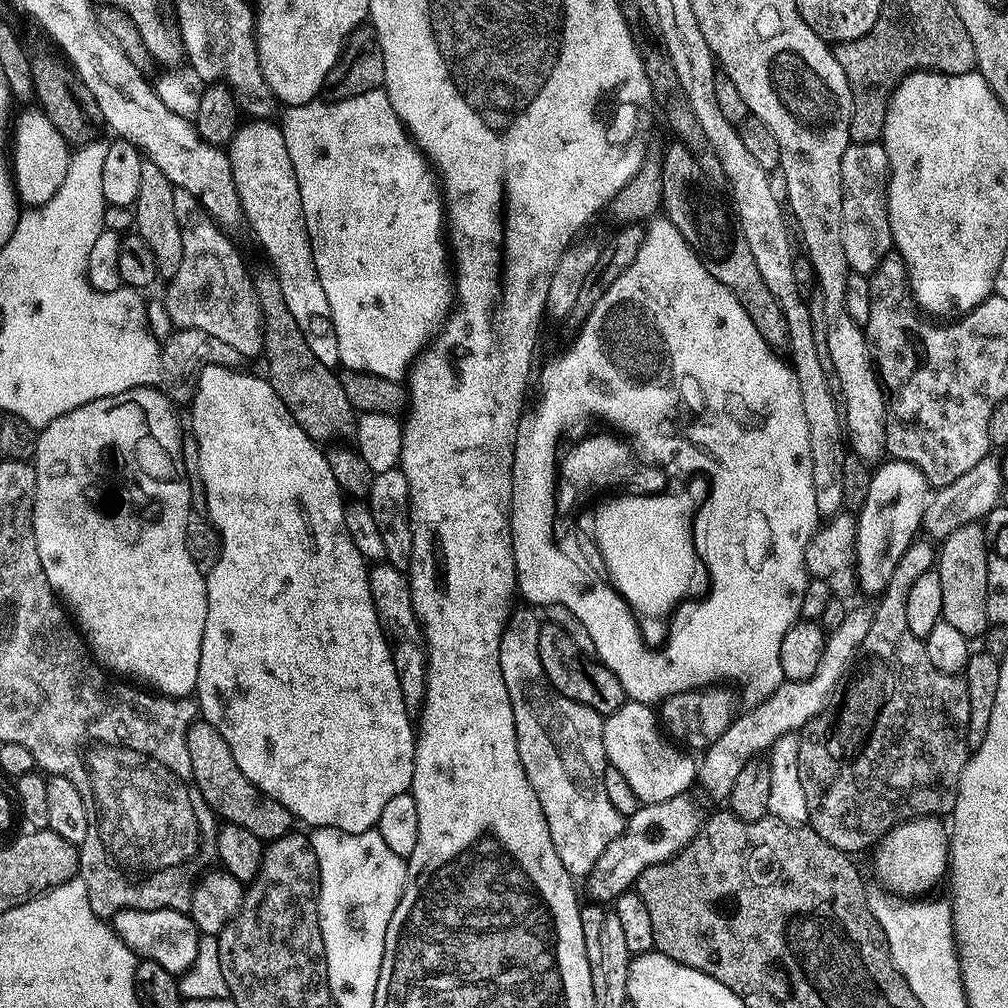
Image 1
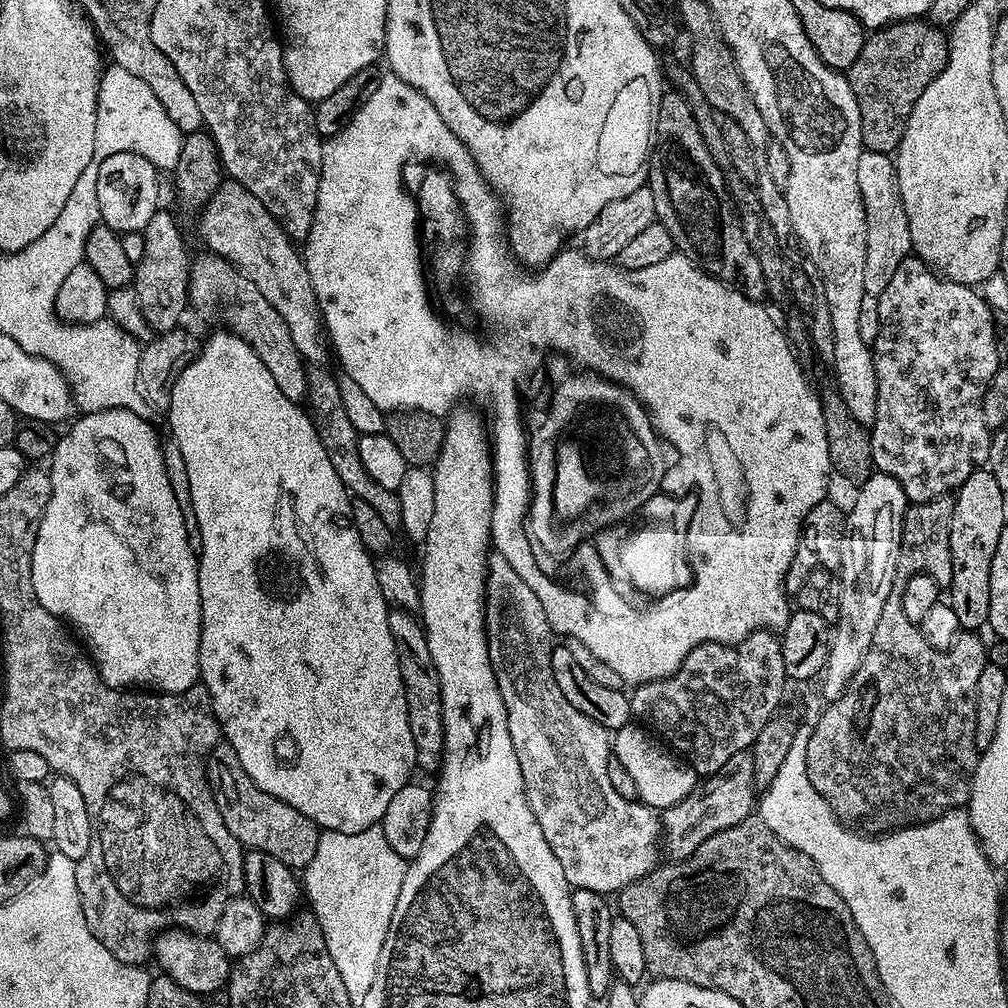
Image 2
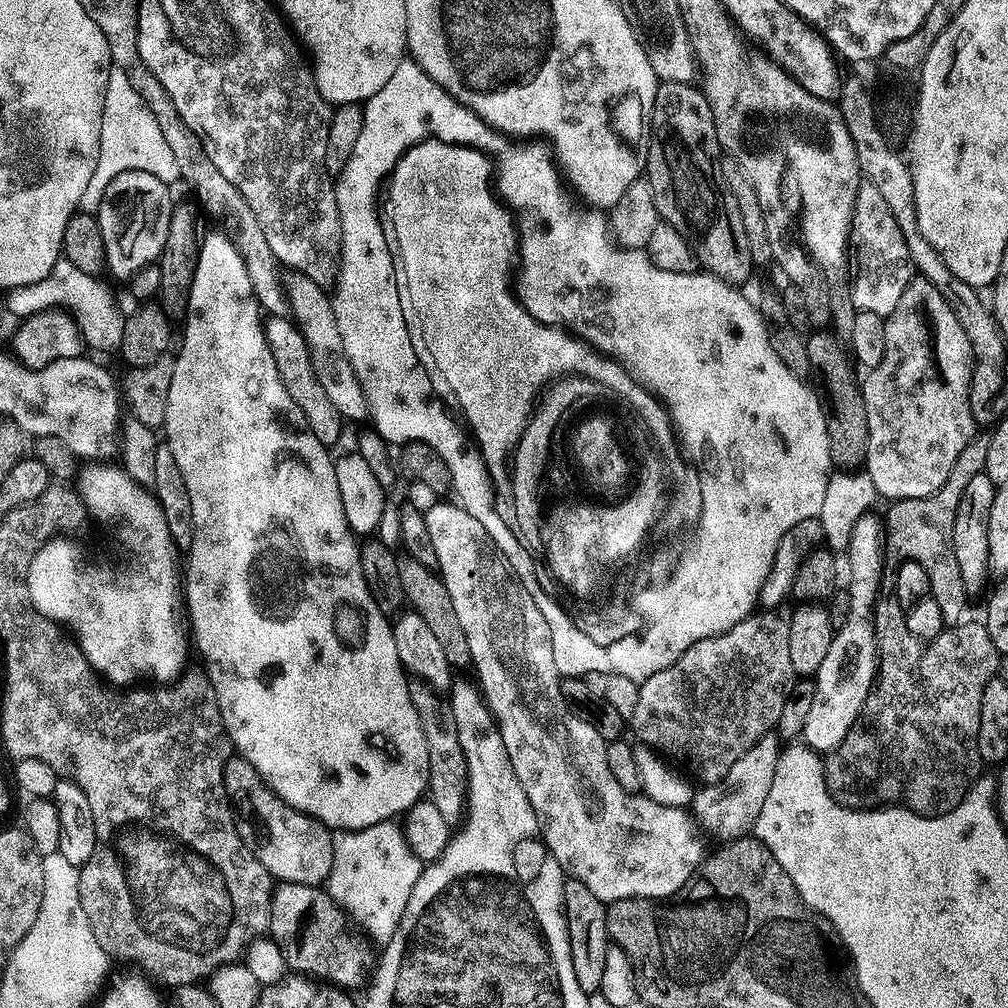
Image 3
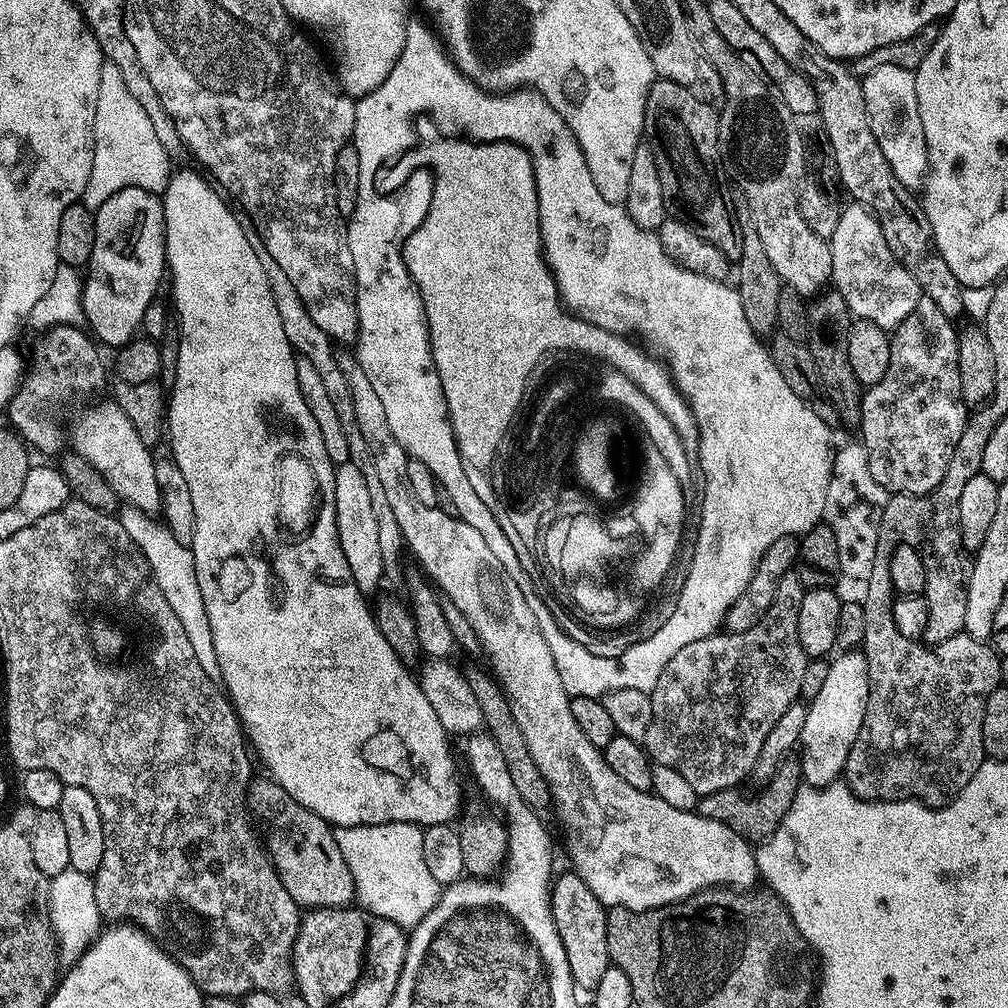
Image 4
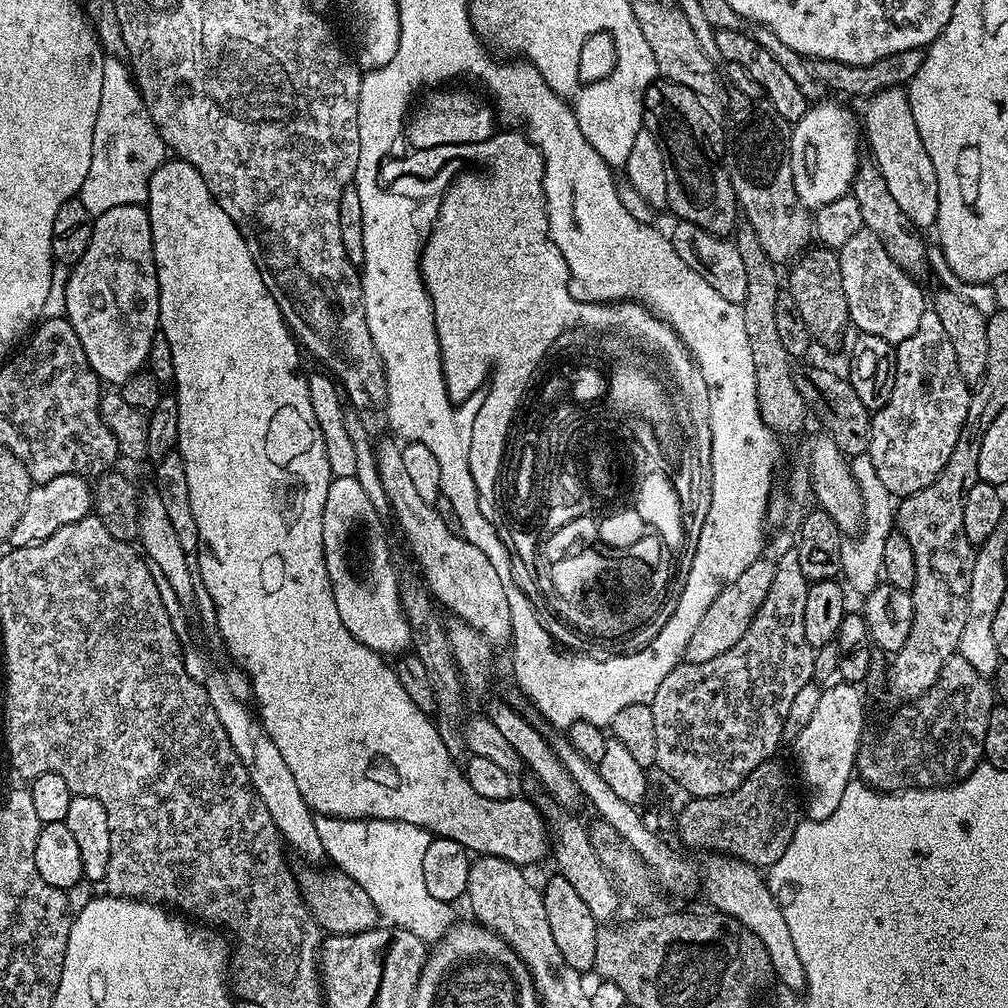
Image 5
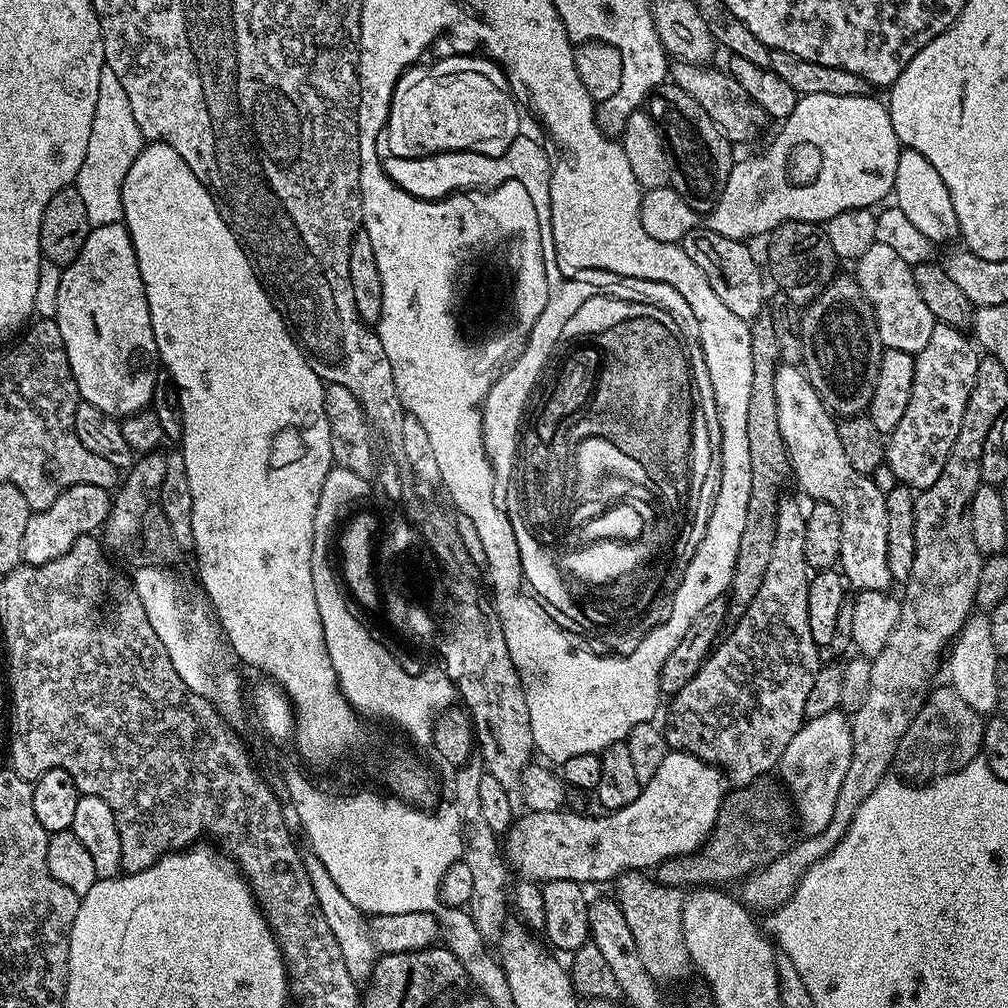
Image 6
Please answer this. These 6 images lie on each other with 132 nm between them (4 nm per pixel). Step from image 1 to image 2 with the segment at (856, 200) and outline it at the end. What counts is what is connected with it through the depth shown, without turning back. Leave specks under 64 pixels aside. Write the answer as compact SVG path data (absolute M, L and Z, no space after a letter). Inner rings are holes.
M864 151L858 158L858 190L862 194L864 213L866 214L866 270L864 271L864 290L872 295L879 296L882 290L894 278L894 270L898 270L903 260L912 252L910 238L910 222L906 218L906 210L902 206L902 198L896 181L896 166L893 157L887 152Z

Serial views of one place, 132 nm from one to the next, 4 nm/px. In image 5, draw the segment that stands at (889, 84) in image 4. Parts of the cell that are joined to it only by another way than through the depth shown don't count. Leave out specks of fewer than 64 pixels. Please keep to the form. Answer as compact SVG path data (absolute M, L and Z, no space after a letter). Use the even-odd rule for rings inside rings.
M885 86L880 91L873 93L867 97L864 108L864 124L862 120L862 132L868 135L868 148L872 151L874 163L880 169L880 176L886 178L886 187L889 188L890 194L894 197L894 202L898 202L898 208L902 210L902 214L906 214L906 218L911 222L913 228L917 230L931 229L938 218L938 178L934 174L934 162L930 162L930 154L926 154L926 146L922 146L922 134L918 134L918 125L914 122L914 114L910 110L910 102L908 101L907 91L900 86Z

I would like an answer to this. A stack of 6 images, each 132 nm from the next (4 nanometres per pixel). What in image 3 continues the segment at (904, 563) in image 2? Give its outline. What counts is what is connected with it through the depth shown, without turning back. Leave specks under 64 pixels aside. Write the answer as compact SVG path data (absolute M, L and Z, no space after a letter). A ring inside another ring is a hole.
M986 436L973 437L965 450L960 453L949 478L934 494L926 498L902 499L893 501L887 514L884 514L885 532L892 536L892 544L904 552L902 556L892 556L892 544L885 547L884 577L881 580L880 595L877 597L876 608L896 608L896 612L906 612L893 594L892 578L896 576L898 566L904 561L918 562L926 570L930 578L928 595L938 602L942 610L945 625L955 626L961 623L964 607L970 603L968 591L962 586L962 573L958 571L958 558L954 558L953 526L957 517L962 493L970 483L970 478L984 470L989 440ZM896 528L896 532L892 532Z

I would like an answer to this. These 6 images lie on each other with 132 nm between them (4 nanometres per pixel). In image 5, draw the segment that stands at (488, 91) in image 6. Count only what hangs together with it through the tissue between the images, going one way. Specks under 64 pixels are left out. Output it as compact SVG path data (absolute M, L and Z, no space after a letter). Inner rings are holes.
M436 90L425 95L419 101L420 109L418 104L415 111L411 113L406 124L406 140L412 143L411 147L433 148L451 144L477 144L489 140L498 128L495 118L492 117L493 105L487 99L479 100L472 92L444 91L448 90Z

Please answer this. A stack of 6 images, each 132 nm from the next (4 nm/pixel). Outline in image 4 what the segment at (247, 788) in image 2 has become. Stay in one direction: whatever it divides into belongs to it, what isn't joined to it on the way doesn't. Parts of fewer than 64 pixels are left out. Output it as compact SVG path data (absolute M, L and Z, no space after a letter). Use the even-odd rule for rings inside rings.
M267 774L249 780L244 803L272 865L282 878L282 886L286 886L290 898L294 898L301 909L343 908L353 903L356 894L354 880L350 878L350 866L346 866L342 850L338 850L333 825L306 810L306 806L294 802L294 798L290 798L290 794L286 794L286 790Z

